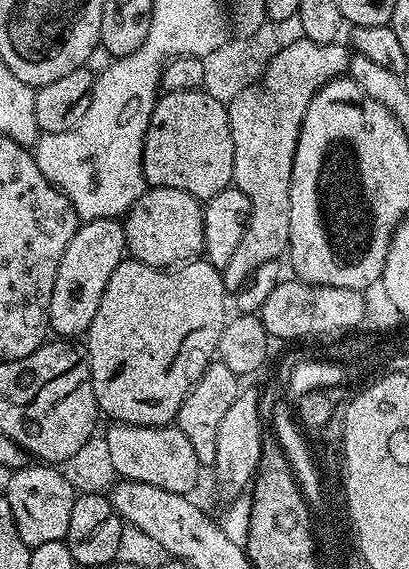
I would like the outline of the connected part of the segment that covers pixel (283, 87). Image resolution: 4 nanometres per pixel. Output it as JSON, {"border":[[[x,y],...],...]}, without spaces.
{"border":[[[293,38],[289,45],[271,57],[259,82],[245,88],[236,98],[227,104],[231,138],[235,146],[235,166],[233,167],[233,184],[247,194],[251,202],[251,218],[243,234],[243,242],[235,249],[231,262],[222,271],[226,293],[236,293],[263,262],[280,261],[286,255],[291,234],[291,170],[297,149],[297,139],[301,133],[301,123],[307,114],[307,106],[319,89],[331,80],[338,79],[348,69],[350,49],[344,43],[316,44],[304,38]]]}

